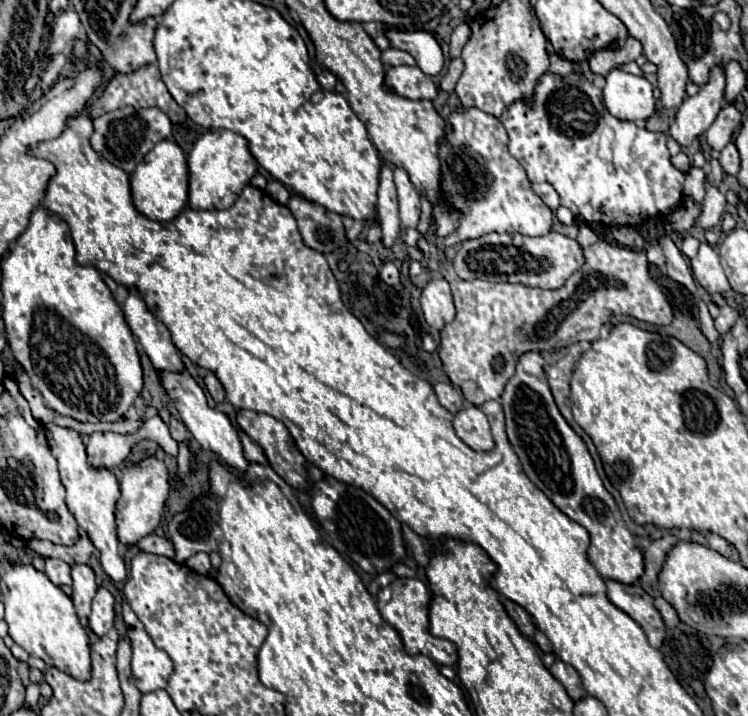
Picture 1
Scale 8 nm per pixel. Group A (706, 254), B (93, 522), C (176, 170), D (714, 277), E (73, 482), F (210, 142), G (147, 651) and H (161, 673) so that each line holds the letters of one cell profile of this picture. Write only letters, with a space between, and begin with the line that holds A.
A D
B E
C
F
G H

